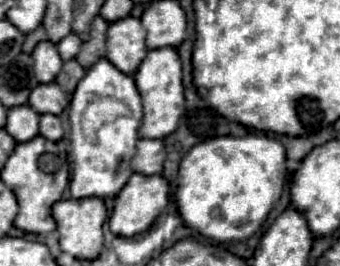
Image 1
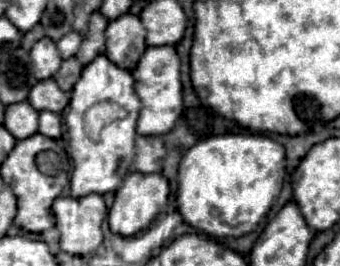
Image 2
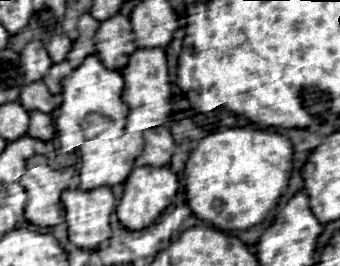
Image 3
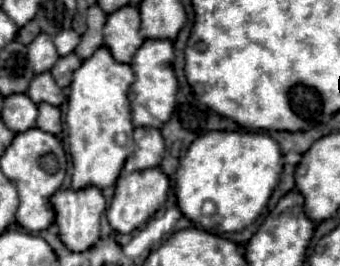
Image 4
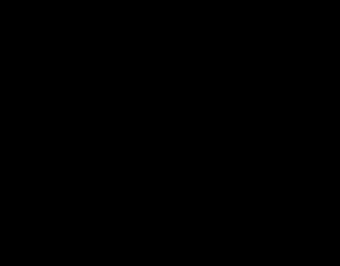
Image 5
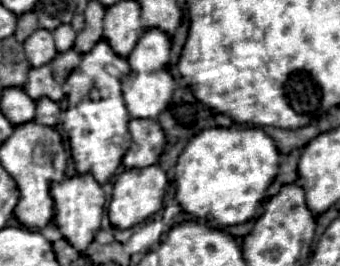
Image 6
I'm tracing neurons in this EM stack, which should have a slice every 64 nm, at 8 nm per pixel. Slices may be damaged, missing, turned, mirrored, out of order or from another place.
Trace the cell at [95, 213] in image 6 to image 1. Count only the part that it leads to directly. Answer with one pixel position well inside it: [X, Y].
[80, 224]

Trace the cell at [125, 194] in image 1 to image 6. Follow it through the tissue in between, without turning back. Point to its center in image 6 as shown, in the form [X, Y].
[138, 195]

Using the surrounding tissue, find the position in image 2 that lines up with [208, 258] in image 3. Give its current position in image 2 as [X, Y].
[199, 263]

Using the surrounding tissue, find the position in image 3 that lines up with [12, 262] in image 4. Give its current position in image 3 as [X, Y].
[21, 257]

